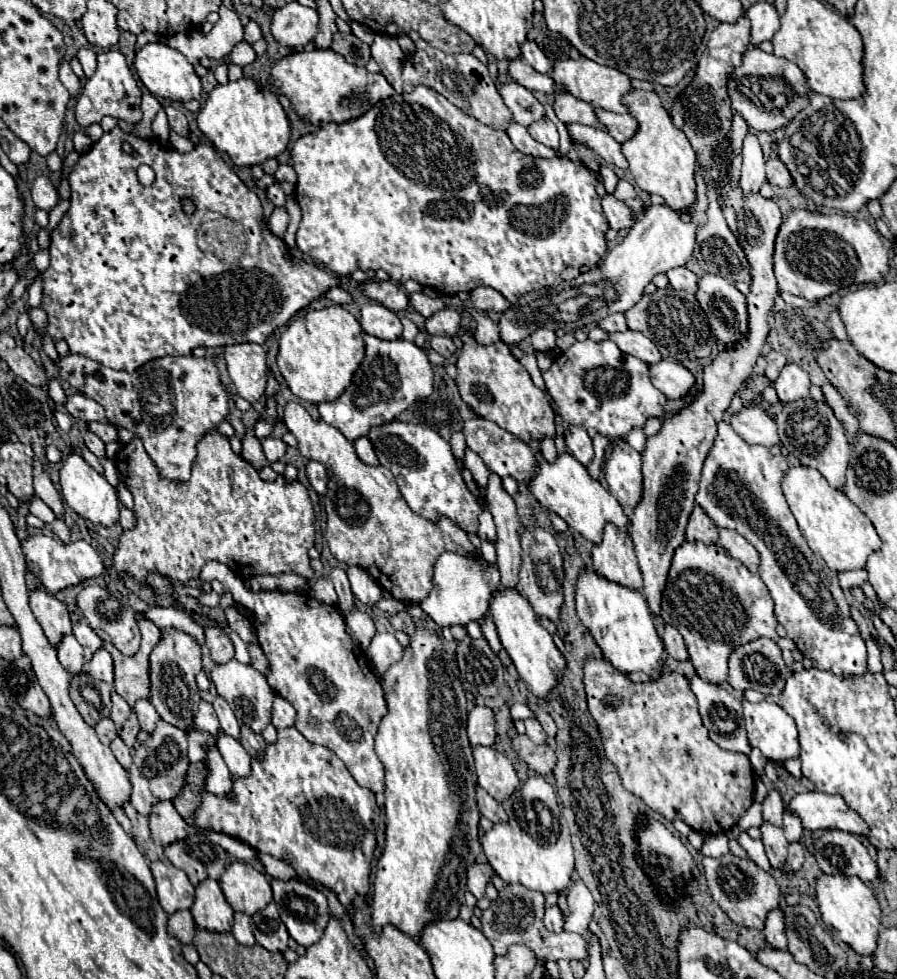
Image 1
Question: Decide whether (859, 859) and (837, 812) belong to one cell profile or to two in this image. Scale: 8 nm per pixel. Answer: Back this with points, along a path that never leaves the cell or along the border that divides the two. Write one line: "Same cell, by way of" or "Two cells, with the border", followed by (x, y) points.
Two cells, with the border (819, 832), (825, 829), (840, 829), (841, 831), (846, 831), (847, 833), (858, 835), (860, 838), (864, 840)

